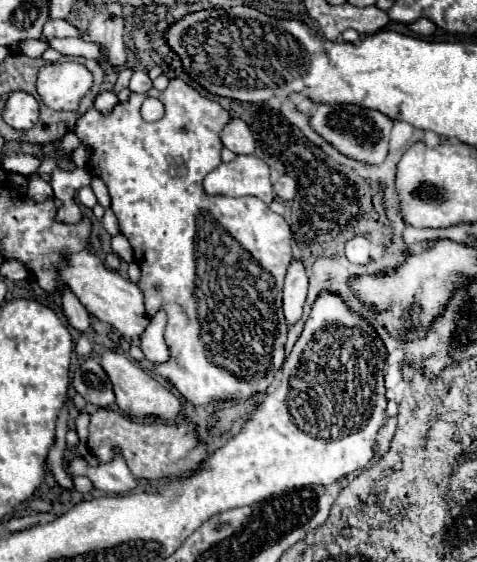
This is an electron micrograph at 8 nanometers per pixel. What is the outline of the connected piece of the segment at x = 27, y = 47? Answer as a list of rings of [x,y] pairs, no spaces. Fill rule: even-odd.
[[[26,40],[26,42],[20,42],[20,48],[26,56],[30,58],[40,58],[44,54],[44,50],[48,50],[48,42],[44,40]]]

